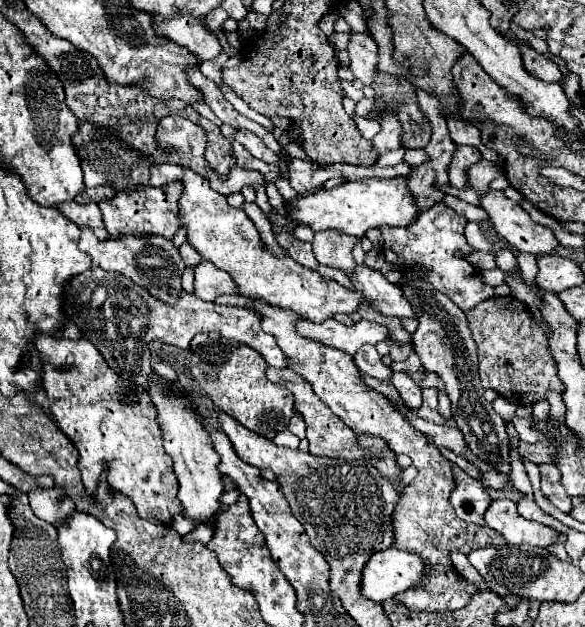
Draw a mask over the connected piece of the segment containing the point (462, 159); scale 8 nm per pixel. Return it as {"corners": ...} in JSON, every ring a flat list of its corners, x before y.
{"corners":[[457,144,455,154,453,154,453,160,449,164,449,180,451,180,451,186,465,188,467,186,467,170,479,158,481,158,481,154,479,154,479,150,475,146]]}

